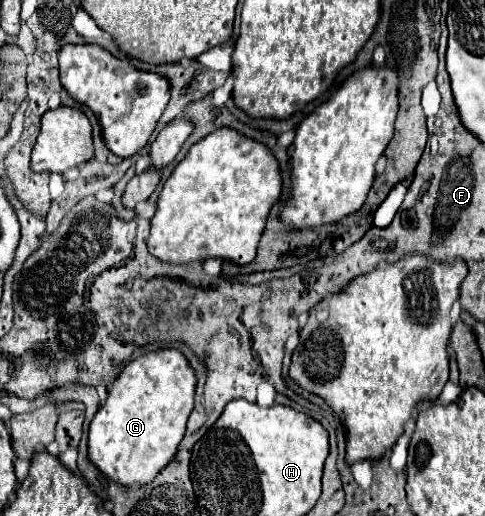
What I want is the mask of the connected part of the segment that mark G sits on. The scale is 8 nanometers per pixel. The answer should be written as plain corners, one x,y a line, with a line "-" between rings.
160,348
154,352
146,352
144,356
132,360
120,376
112,382
108,390
106,404
96,412
90,422
88,434
88,456
92,464
96,464
110,480
132,486
132,484
148,484
156,478
156,474
170,462
176,454
176,448
186,432
188,416
194,410
194,394
196,394
196,372
190,366
188,358
176,348

